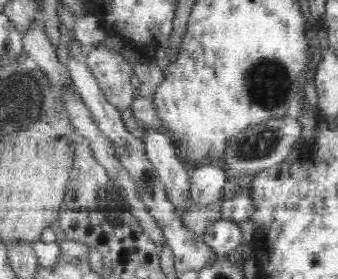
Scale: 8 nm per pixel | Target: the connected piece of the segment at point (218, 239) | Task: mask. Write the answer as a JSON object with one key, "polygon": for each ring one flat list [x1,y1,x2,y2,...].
{"polygon":[[220,219,215,221,209,229,205,231,203,241,212,248,215,255,223,257,230,256,237,247,242,245,241,227,231,219]]}

